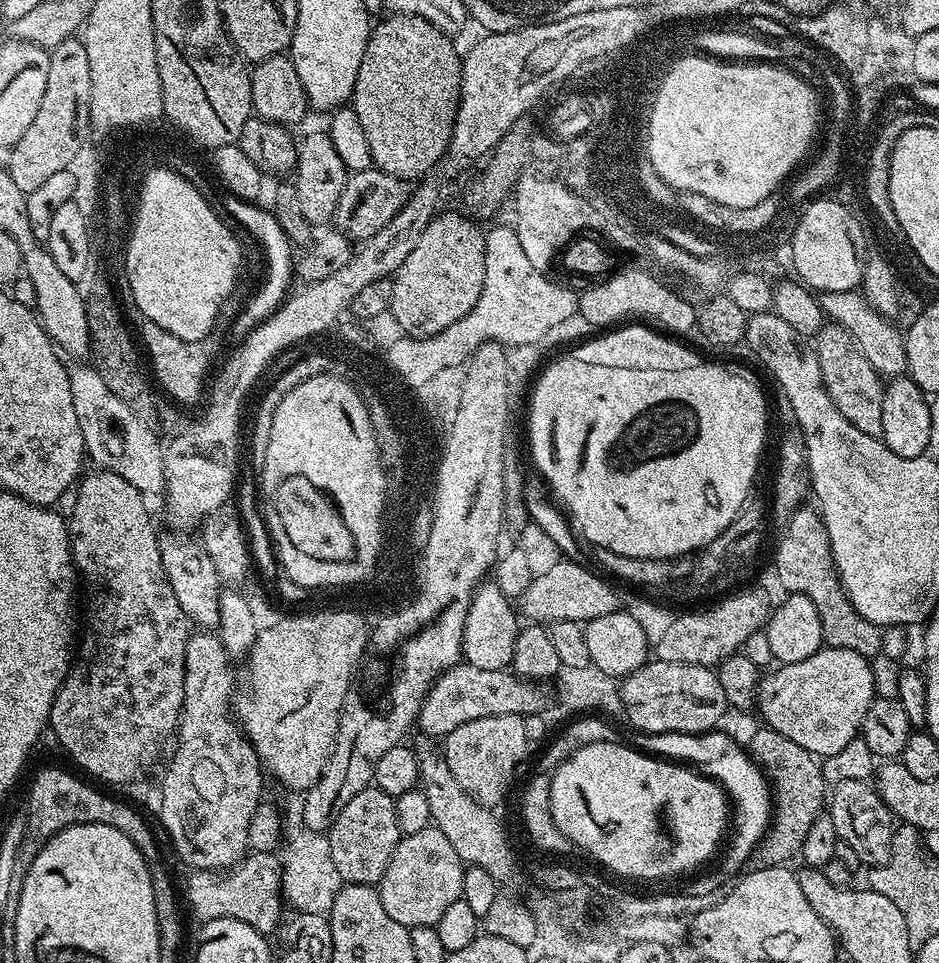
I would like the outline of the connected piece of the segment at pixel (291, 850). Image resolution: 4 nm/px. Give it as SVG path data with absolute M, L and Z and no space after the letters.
M296 810L292 820L290 816L290 823L286 828L286 845L282 854L284 899L287 907L293 913L331 913L334 906L334 898L342 886L342 881L338 874L338 866L334 866L334 858L330 855L330 842L327 835L306 827L303 811Z

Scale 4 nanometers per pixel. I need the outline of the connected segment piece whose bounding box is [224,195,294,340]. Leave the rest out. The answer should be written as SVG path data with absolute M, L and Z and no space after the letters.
M227 195L224 200L224 206L227 210L225 213L239 227L247 230L249 237L263 250L265 260L264 273L266 272L266 276L262 286L258 286L253 291L252 297L248 299L244 308L231 324L231 335L234 334L238 340L243 340L282 305L291 287L294 253L292 254L289 233L287 230L285 232L283 226L272 213L260 208L261 205L257 203L238 199L236 196Z

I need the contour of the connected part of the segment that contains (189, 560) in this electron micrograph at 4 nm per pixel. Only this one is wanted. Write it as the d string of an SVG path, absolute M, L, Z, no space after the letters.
M168 530L160 536L160 553L164 569L170 582L170 590L174 590L174 598L178 598L178 606L182 606L182 614L197 629L219 629L219 598L222 581L218 570L214 570L214 562L210 562L210 554L206 554L203 543L199 539L191 540L188 534L176 530Z

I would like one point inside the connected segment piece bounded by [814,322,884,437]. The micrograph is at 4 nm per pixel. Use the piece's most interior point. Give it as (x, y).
(854, 386)

